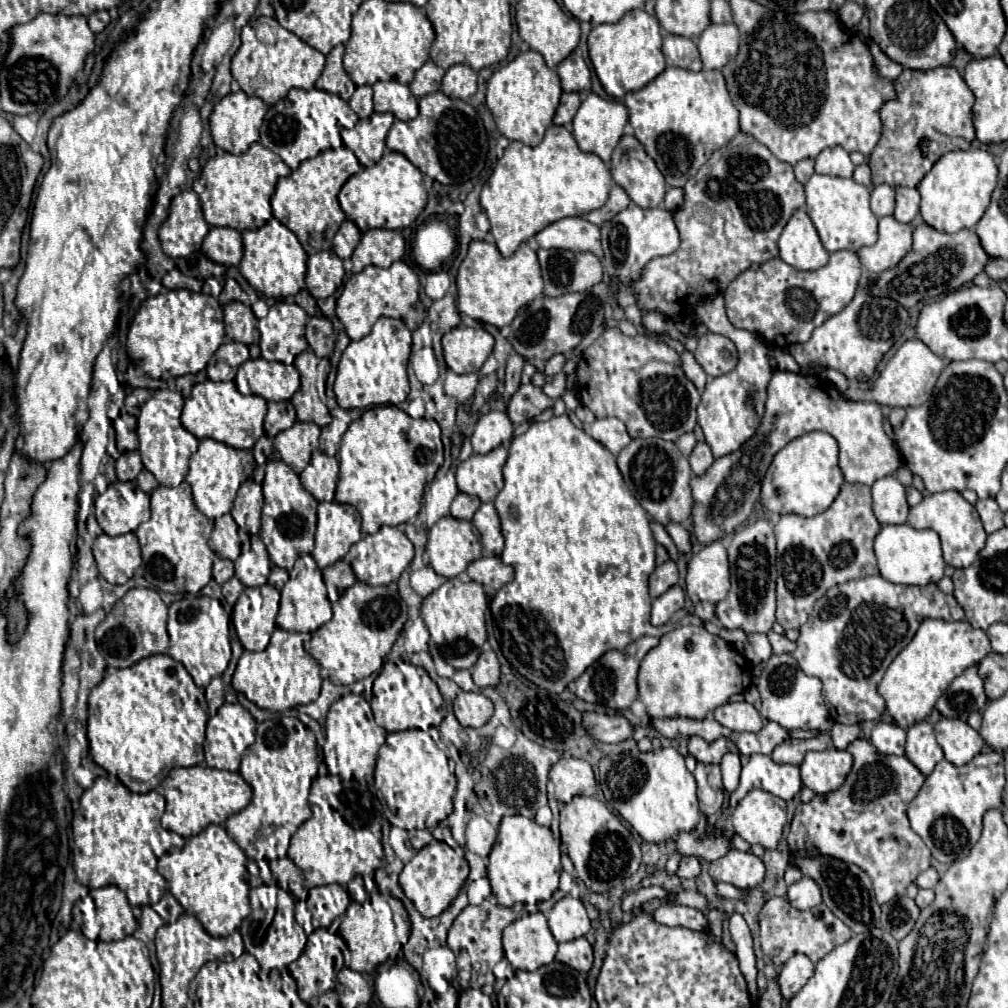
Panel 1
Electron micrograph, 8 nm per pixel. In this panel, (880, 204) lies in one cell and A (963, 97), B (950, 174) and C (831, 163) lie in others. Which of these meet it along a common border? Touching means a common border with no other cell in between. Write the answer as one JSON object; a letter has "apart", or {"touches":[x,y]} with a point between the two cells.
{"A":{"touches":[885,183]},"B":"apart","C":"apart"}

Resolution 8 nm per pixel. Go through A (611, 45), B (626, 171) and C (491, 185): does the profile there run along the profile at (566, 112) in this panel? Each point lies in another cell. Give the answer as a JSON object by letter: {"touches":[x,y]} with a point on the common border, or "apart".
{"A":"apart","B":"apart","C":{"touches":[560,125]}}

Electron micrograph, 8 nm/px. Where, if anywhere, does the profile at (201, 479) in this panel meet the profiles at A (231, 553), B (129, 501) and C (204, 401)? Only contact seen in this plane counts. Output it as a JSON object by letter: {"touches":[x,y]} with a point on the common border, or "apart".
{"A":{"touches":[221,515]},"B":"apart","C":{"touches":[225,443]}}

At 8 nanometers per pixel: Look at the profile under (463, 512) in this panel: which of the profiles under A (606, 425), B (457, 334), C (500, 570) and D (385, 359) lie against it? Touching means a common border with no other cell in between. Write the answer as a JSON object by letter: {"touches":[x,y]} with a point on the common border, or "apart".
{"A":"apart","B":"apart","C":"apart","D":"apart"}

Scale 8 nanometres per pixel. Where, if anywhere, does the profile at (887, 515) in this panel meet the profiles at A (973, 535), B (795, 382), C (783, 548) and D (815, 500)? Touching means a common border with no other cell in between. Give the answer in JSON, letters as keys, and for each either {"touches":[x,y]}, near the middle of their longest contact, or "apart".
{"A":{"touches":[908,514]},"B":{"touches":[882,477]},"C":{"touches":[872,508]},"D":"apart"}

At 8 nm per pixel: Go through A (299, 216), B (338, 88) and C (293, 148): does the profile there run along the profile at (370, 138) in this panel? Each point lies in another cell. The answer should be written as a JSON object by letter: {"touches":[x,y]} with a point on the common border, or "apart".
{"A":{"touches":[354,155]},"B":"apart","C":{"touches":[346,128]}}

